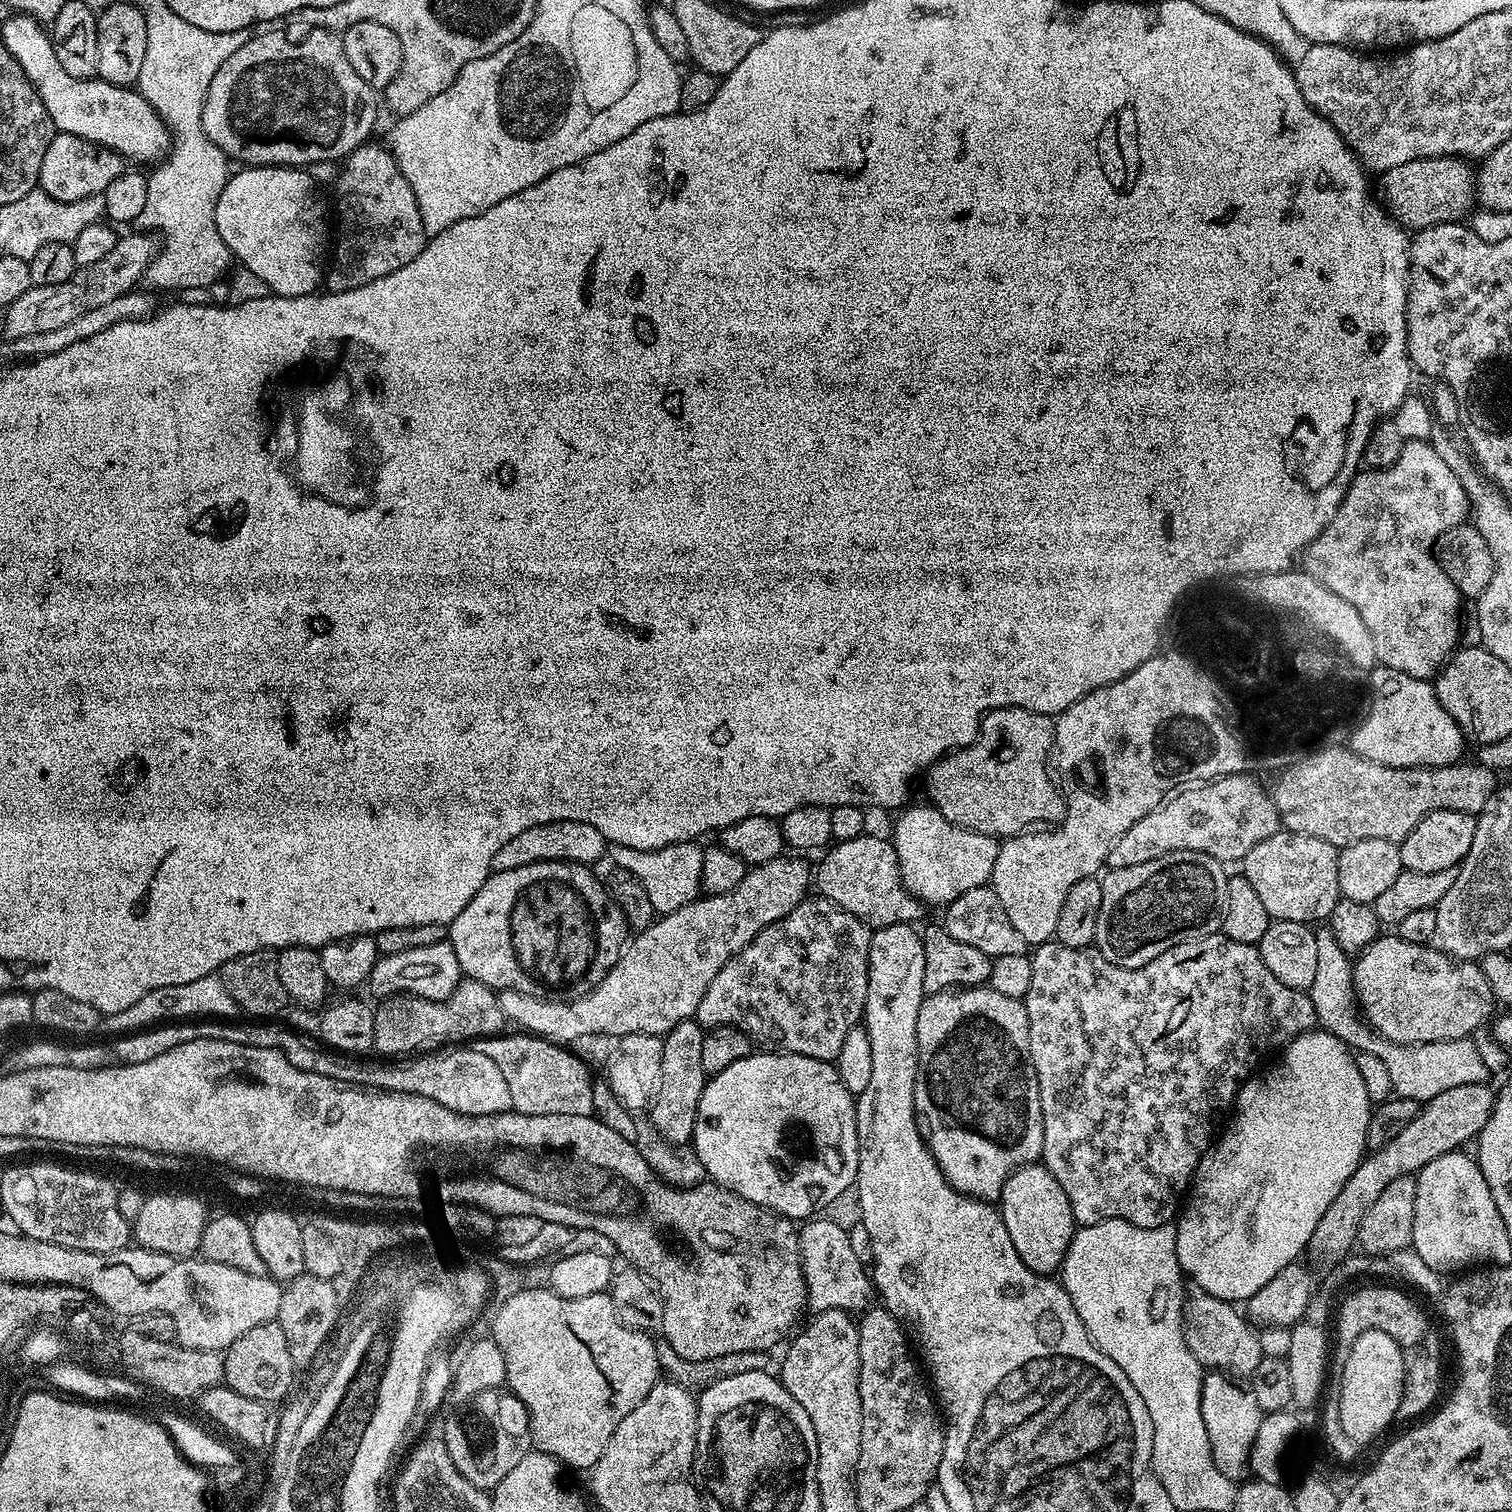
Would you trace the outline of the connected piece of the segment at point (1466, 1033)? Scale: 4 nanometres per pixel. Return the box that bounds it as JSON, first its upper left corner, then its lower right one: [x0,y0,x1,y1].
[1352,934,1494,1045]

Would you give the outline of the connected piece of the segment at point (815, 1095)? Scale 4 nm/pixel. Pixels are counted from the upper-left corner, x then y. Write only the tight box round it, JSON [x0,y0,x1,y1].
[690,1050,856,1222]

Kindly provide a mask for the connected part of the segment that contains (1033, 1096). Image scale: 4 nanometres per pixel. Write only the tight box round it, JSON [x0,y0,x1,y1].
[914,986,1044,1202]

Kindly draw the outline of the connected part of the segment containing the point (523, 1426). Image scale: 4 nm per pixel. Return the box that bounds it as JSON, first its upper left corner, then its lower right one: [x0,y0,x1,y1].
[442,1390,532,1490]

